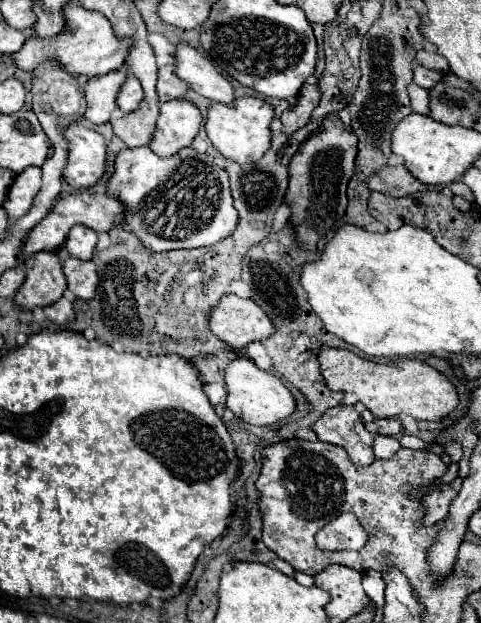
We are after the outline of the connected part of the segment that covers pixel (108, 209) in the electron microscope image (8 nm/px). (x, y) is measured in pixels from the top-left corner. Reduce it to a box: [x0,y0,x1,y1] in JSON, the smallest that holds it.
[26,191,126,255]

